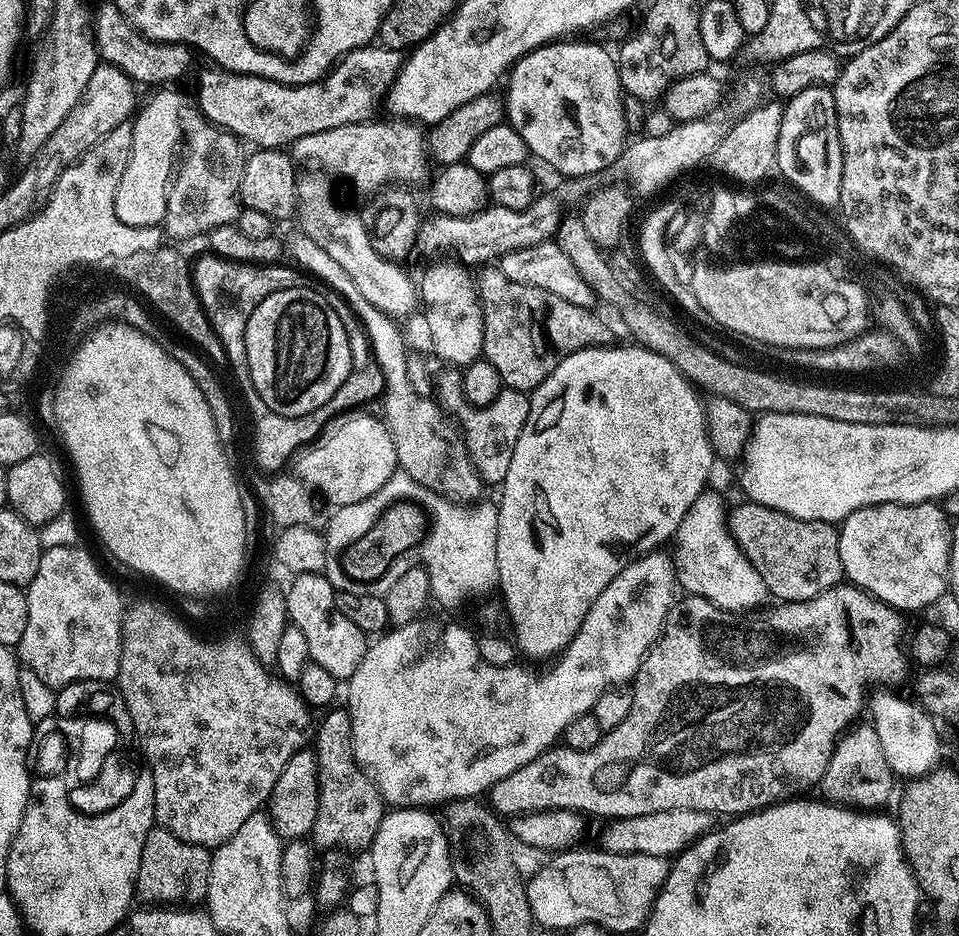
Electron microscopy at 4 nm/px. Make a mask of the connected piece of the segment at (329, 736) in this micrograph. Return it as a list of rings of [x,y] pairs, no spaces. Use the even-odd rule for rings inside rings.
[[[336,706],[321,716],[324,717],[321,718],[320,725],[317,728],[315,725],[314,728],[316,767],[320,774],[320,798],[318,814],[310,833],[311,839],[321,849],[324,847],[368,850],[382,824],[386,805],[372,777],[354,758],[352,713],[347,707]]]

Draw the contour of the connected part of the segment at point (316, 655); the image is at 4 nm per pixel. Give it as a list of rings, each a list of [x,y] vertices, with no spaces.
[[[302,572],[291,577],[292,585],[286,588],[285,606],[291,627],[297,628],[306,638],[311,663],[324,667],[341,682],[347,682],[358,670],[362,658],[368,652],[369,637],[336,605],[337,591],[327,575],[318,572]]]

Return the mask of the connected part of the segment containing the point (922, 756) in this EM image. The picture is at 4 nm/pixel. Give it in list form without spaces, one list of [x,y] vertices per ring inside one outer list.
[[[876,692],[873,696],[871,693],[866,708],[867,711],[872,711],[870,723],[877,731],[879,741],[882,742],[882,751],[893,776],[924,778],[941,763],[939,762],[940,736],[936,733],[938,724],[920,707],[919,703],[909,700],[903,700],[902,697],[895,696],[892,692]]]

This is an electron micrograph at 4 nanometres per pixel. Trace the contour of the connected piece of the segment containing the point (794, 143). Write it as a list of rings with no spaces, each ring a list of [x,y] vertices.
[[[810,86],[787,101],[776,151],[776,168],[797,188],[795,191],[801,197],[821,209],[832,210],[839,205],[842,142],[838,134],[838,114],[831,87]]]

